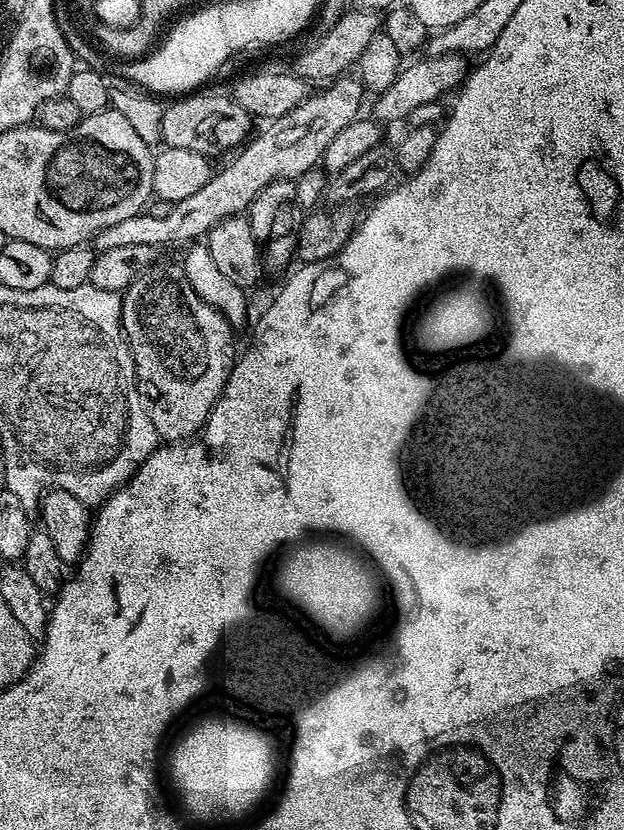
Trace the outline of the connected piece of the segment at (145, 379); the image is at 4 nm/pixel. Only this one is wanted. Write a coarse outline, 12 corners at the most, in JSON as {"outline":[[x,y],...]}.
{"outline":[[179,263],[124,289],[136,387],[164,442],[228,380],[233,325]]}

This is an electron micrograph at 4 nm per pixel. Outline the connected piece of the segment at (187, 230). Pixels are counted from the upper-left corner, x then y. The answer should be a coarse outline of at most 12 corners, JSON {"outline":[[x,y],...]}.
{"outline":[[366,89],[309,95],[257,131],[202,190],[92,237],[96,252],[182,244],[296,180],[360,115]]}

